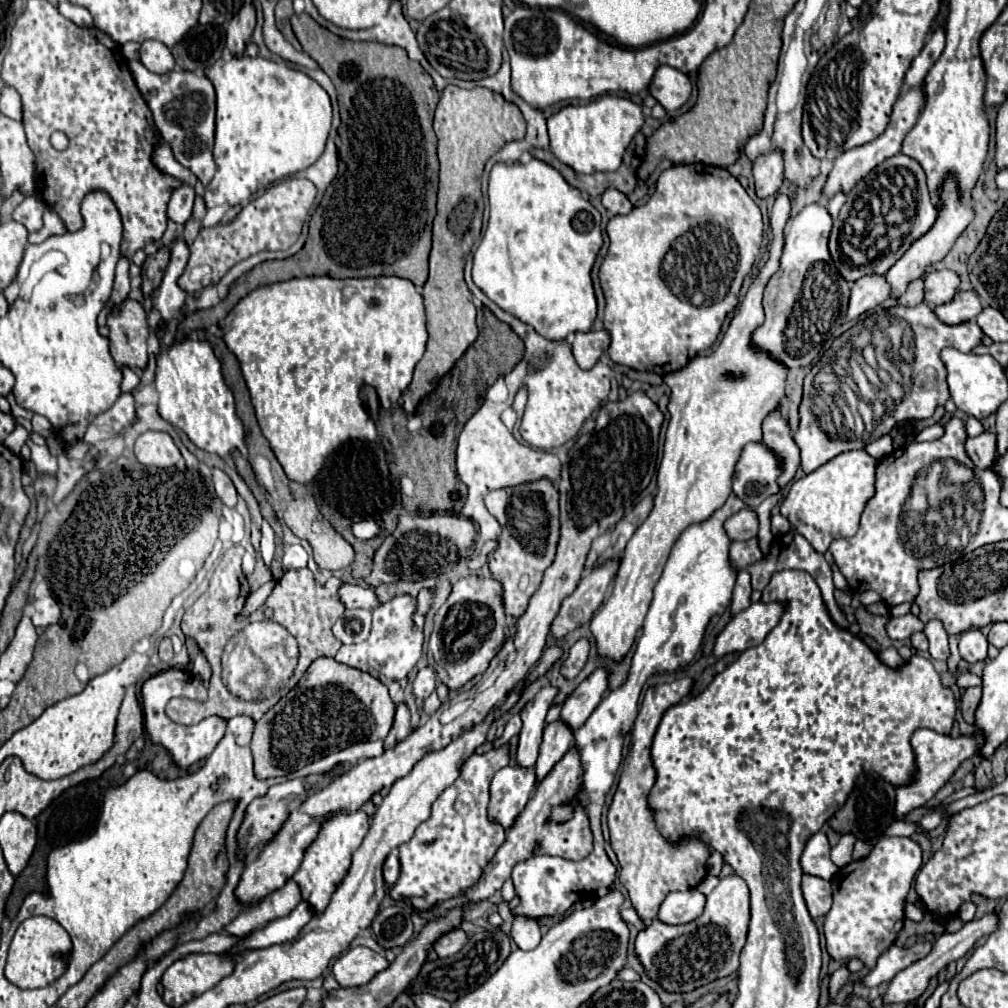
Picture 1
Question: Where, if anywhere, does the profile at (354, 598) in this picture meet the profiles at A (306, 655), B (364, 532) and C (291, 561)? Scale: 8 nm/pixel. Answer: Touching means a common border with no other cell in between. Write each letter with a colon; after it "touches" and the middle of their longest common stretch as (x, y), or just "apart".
A: touches (339, 597)
B: apart
C: apart

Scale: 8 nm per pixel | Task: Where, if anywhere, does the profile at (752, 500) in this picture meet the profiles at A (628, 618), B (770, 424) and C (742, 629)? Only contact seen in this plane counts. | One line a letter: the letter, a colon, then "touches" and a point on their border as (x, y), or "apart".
A: touches (738, 460)
B: touches (781, 460)
C: apart

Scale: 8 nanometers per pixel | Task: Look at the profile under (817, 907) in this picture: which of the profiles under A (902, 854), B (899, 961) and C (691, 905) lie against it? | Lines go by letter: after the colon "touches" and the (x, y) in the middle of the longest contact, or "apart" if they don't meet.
A: touches (832, 897)
B: apart
C: apart

